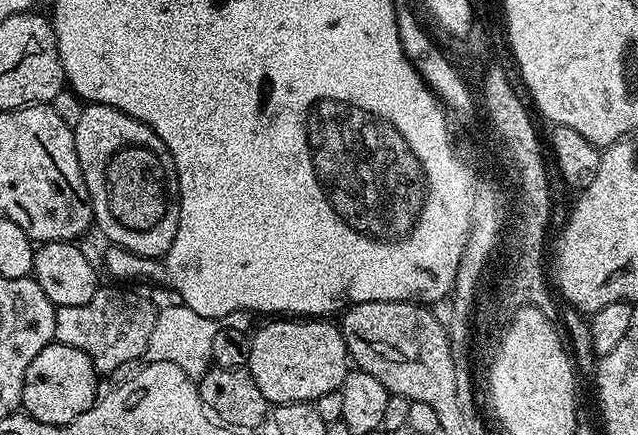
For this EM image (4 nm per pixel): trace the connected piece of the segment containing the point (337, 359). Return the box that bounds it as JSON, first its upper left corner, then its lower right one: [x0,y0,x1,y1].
[246,317,350,405]

